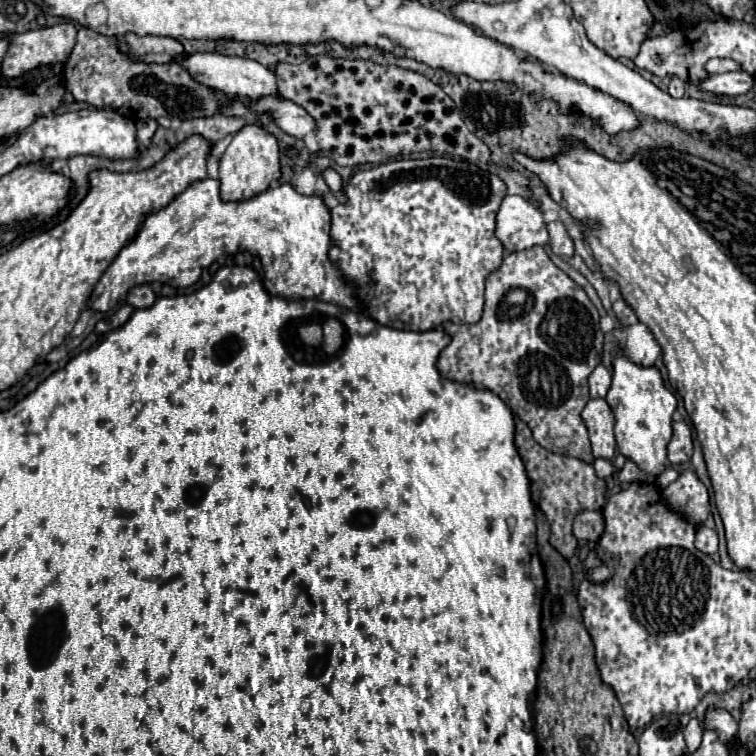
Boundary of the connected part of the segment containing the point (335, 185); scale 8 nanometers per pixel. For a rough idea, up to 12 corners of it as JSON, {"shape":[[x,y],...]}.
{"shape":[[333,169],[323,173],[337,201],[345,203],[341,177]]}

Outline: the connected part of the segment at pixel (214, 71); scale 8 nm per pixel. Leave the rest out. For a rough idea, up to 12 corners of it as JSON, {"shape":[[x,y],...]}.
{"shape":[[191,53],[181,67],[201,85],[251,99],[277,95],[257,61]]}

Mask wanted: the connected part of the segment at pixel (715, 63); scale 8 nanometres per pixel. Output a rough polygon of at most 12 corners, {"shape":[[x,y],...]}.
{"shape":[[711,59],[705,69],[715,73],[737,71],[733,59]]}

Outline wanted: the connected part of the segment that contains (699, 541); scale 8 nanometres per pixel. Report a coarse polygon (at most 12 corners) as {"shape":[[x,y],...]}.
{"shape":[[705,525],[697,529],[695,547],[707,555],[717,551],[717,533]]}

